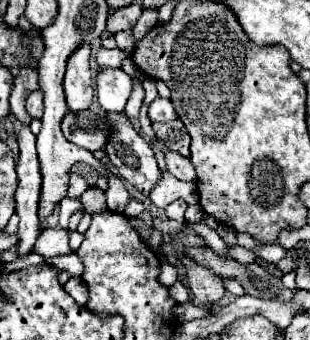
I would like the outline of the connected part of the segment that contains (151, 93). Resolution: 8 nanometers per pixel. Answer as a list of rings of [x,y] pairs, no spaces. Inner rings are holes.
[[[147,77],[143,82],[144,83],[142,83],[142,86],[145,92],[143,103],[149,106],[151,102],[153,102],[153,100],[158,97],[156,83],[154,83],[156,81],[151,77]],[[145,82],[153,82],[153,83],[145,83]]]

